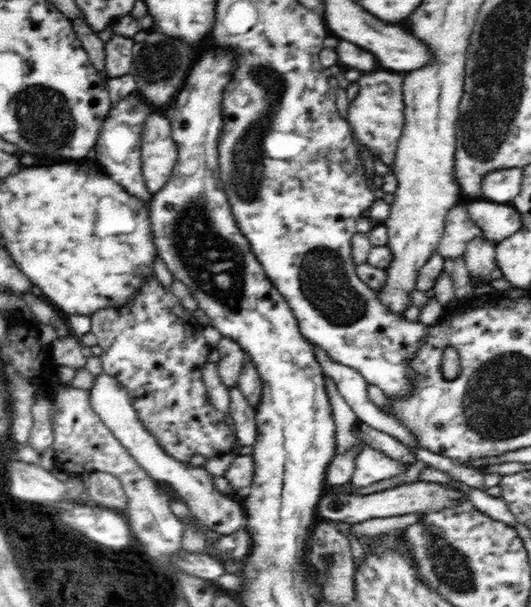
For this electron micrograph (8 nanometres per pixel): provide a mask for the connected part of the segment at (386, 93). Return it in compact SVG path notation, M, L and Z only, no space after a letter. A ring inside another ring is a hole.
M379 70L362 76L359 91L349 103L346 121L350 124L357 141L368 147L386 165L392 166L398 142L404 127L404 102L402 93L403 73Z

